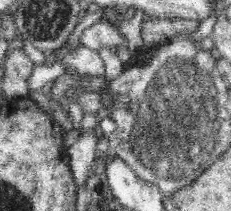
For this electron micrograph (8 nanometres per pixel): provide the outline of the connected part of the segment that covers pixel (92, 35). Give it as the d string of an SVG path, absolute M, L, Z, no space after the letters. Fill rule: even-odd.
M100 21L86 28L79 38L77 47L86 46L92 49L100 49L102 46L110 46L116 54L118 50L127 47L126 39L116 31L111 21Z

